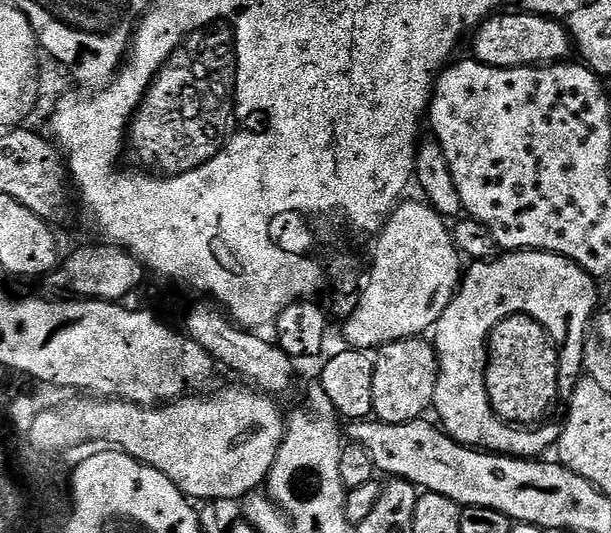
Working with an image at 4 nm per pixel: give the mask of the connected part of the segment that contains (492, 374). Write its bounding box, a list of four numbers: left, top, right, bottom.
[485,314,560,424]

